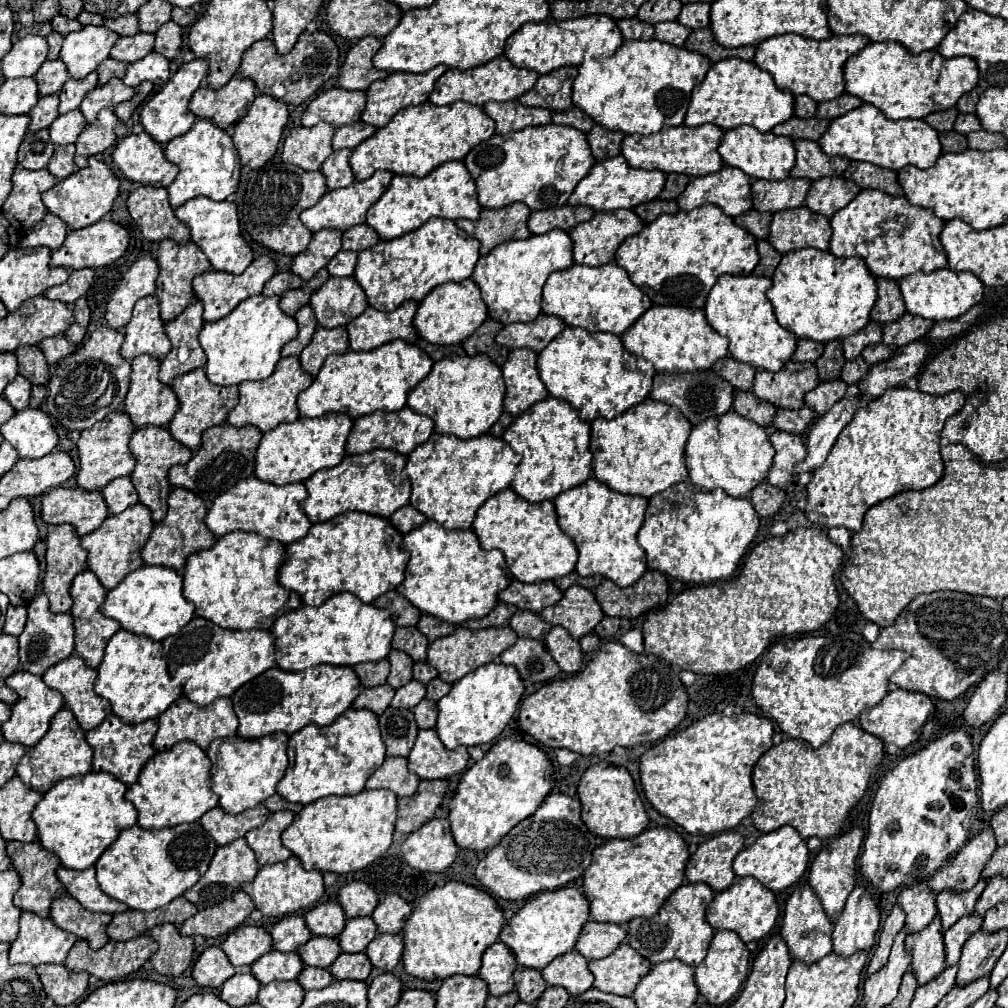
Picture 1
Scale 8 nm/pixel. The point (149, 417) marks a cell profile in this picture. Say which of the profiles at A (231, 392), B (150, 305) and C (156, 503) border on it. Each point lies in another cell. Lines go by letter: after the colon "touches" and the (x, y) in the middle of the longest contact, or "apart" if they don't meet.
A: touches (177, 401)
B: touches (147, 355)
C: touches (151, 425)

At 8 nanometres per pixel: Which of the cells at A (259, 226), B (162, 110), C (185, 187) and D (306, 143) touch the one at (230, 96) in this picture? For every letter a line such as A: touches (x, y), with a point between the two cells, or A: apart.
A: apart
B: touches (189, 102)
C: touches (214, 124)
D: apart

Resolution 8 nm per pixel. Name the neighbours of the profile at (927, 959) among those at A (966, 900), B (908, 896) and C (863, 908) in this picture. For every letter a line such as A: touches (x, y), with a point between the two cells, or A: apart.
A: touches (940, 922)
B: touches (924, 927)
C: apart

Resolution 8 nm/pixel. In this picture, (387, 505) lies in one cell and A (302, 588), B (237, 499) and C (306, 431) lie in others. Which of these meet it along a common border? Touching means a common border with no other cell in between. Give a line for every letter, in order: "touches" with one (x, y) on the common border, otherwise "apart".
A: touches (350, 511)
B: touches (303, 504)
C: touches (325, 468)

